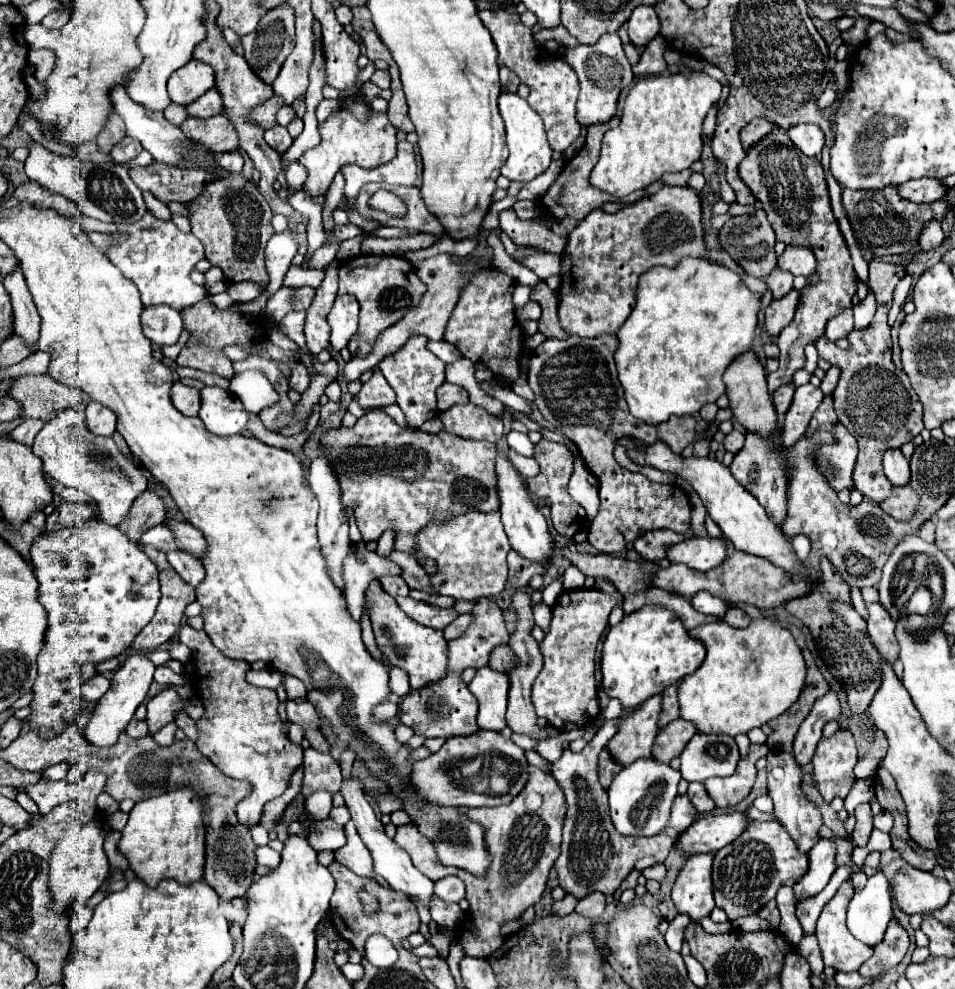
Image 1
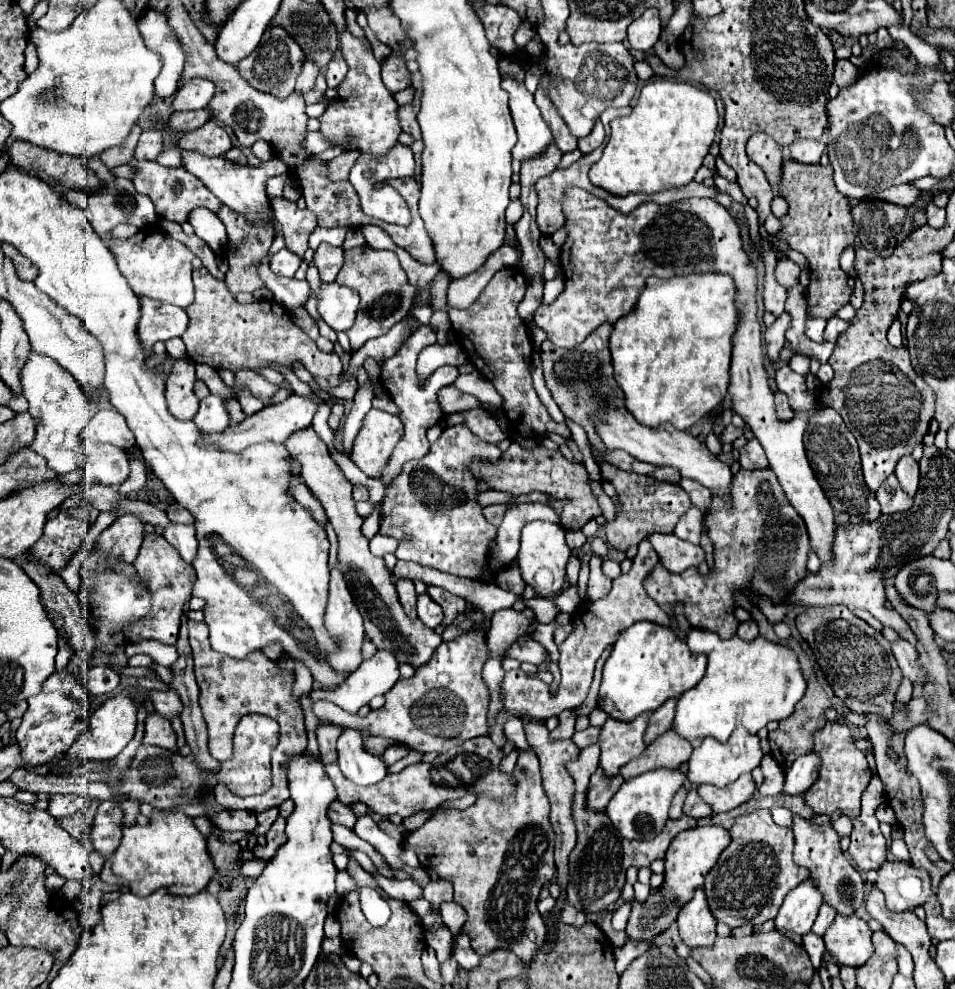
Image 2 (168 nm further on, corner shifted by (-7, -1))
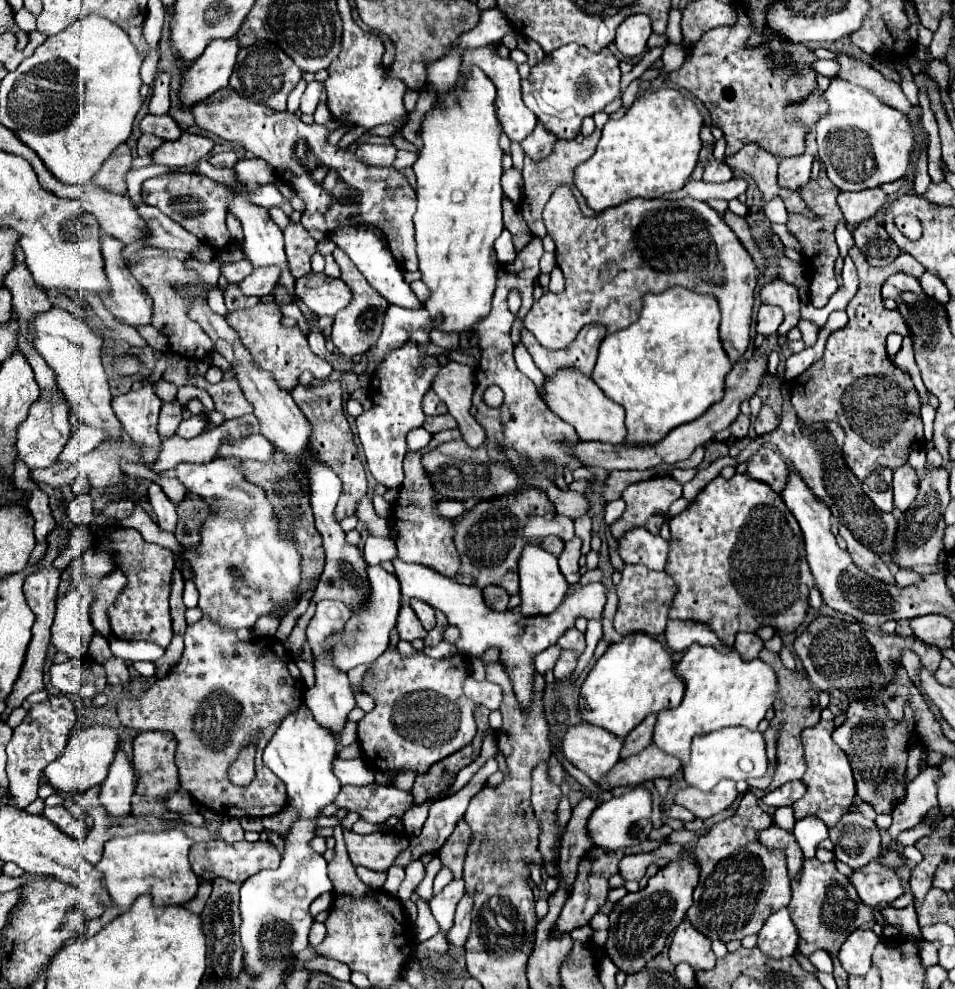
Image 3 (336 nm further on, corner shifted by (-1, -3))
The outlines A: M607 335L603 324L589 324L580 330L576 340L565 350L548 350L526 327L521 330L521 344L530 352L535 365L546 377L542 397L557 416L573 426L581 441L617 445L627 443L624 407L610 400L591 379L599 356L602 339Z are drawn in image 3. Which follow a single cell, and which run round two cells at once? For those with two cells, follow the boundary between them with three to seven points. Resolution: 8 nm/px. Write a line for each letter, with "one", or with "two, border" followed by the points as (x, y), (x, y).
A: two, border (590, 378), (578, 369), (562, 368), (546, 379)

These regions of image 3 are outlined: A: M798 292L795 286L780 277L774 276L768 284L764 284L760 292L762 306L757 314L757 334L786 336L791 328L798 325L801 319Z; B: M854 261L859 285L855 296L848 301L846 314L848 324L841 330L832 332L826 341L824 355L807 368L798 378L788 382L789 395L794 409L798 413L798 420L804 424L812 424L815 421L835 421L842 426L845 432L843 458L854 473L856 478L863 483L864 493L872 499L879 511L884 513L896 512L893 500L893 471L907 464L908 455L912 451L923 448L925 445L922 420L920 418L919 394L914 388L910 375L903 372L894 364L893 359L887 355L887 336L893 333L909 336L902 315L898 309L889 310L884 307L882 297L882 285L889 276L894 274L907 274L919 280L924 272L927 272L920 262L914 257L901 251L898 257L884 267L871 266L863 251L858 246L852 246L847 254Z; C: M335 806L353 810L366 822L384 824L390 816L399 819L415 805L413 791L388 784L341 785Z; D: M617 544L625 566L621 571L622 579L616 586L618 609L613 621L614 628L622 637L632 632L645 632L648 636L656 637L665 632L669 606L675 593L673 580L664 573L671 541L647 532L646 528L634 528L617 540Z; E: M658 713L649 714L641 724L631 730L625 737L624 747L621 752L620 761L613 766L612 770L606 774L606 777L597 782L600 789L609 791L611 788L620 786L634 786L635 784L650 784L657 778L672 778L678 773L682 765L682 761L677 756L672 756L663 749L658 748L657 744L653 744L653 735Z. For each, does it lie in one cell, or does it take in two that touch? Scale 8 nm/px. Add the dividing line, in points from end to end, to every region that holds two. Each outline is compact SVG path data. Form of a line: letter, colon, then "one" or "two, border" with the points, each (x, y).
A: two, border (762, 303), (777, 305), (782, 310), (782, 321), (777, 327), (777, 334)
B: two, border (892, 471), (888, 467), (880, 467), (862, 482)
C: one
D: two, border (625, 564), (639, 563), (649, 569), (663, 572)
E: two, border (652, 744), (649, 743), (637, 753), (621, 758)

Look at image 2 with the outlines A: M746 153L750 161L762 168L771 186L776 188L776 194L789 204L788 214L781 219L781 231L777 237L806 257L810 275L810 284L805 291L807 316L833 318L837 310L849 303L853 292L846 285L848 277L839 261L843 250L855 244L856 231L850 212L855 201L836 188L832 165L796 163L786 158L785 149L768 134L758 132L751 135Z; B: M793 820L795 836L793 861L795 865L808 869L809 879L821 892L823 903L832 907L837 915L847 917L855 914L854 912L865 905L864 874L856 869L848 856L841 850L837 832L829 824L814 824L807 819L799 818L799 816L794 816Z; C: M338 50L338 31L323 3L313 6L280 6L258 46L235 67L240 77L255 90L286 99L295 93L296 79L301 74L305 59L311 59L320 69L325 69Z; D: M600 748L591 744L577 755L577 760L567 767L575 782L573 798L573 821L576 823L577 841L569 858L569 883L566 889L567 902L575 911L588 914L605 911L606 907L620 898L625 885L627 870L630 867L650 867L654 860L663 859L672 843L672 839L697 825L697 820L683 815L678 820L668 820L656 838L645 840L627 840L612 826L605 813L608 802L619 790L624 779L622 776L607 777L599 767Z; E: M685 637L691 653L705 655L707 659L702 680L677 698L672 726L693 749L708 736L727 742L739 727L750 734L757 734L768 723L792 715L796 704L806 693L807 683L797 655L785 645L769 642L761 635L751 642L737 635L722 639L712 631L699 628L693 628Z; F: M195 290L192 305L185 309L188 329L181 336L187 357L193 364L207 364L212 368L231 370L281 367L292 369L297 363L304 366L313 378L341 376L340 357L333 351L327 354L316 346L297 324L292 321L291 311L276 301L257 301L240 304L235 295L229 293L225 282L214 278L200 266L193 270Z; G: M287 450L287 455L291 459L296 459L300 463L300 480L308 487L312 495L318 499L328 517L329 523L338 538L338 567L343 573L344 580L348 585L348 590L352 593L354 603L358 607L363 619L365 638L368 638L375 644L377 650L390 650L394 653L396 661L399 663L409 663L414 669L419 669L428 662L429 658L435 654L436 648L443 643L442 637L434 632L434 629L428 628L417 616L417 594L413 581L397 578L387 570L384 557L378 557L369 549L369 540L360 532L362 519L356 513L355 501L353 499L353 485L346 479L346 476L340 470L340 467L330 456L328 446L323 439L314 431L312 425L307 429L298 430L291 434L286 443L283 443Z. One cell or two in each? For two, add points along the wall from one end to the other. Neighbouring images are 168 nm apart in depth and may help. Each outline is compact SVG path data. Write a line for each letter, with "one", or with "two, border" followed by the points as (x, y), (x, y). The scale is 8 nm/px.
A: two, border (786, 158), (780, 168), (780, 178), (776, 188)
B: one
C: two, border (269, 27), (271, 25), (281, 27), (299, 46), (305, 58)
D: two, border (598, 766), (588, 778), (585, 805), (591, 810), (604, 811)
E: one
F: one
G: two, border (395, 579), (395, 592), (403, 611), (409, 617), (418, 619)

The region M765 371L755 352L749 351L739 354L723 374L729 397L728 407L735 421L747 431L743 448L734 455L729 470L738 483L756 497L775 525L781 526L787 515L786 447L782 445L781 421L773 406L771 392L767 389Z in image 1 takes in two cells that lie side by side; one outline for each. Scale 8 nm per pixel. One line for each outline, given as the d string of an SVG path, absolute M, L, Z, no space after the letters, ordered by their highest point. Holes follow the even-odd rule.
M749 351L739 354L723 374L726 394L729 397L728 407L732 410L735 421L740 423L746 431L754 430L762 436L781 428L781 421L773 406L771 392L767 389L765 371L764 365L758 360L755 352Z
M781 428L764 436L754 430L748 430L745 433L743 448L734 455L735 459L729 467L733 477L749 491L749 494L756 497L767 516L777 526L782 525L787 515L788 470L785 460L786 447L782 445L781 435Z

